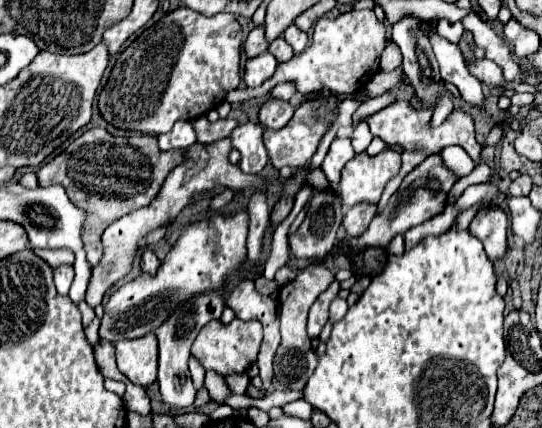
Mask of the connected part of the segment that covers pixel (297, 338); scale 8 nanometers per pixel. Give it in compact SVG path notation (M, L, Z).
M309 264L305 270L297 274L297 278L285 284L279 290L279 306L281 306L281 346L275 354L275 378L285 384L289 390L303 390L311 372L317 366L317 356L311 350L311 340L307 336L307 312L311 304L317 300L321 292L333 282L333 272L325 264Z

